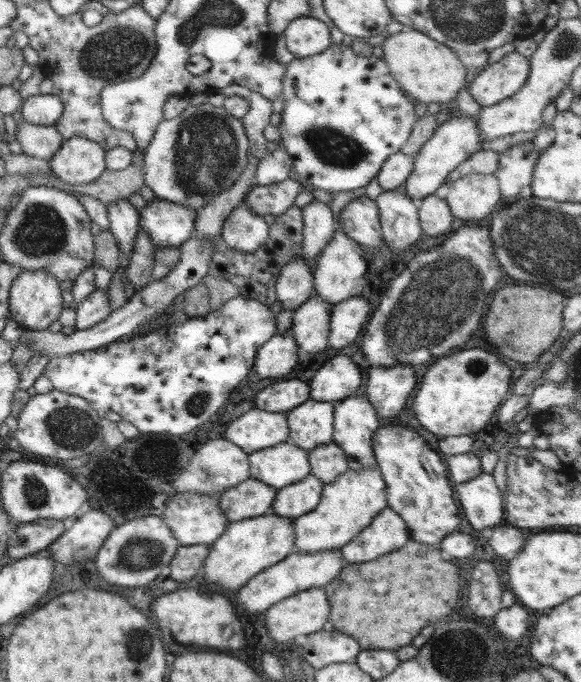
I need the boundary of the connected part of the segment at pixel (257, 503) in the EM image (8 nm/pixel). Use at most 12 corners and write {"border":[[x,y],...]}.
{"border":[[248,479],[221,492],[228,522],[266,514],[276,488]]}

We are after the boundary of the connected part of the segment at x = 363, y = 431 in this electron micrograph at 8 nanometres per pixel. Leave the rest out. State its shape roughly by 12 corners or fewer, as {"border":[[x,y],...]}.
{"border":[[365,395],[334,403],[332,442],[356,472],[378,468]]}

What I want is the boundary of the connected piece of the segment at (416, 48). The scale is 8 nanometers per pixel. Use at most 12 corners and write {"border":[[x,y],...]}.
{"border":[[414,29],[380,44],[398,85],[420,102],[455,102],[470,74]]}

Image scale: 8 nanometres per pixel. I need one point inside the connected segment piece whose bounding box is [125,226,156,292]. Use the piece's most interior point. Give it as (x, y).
(139, 273)

